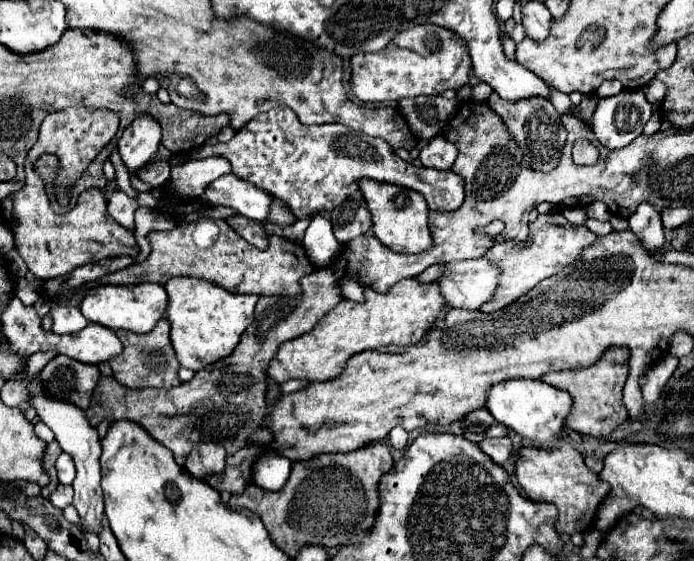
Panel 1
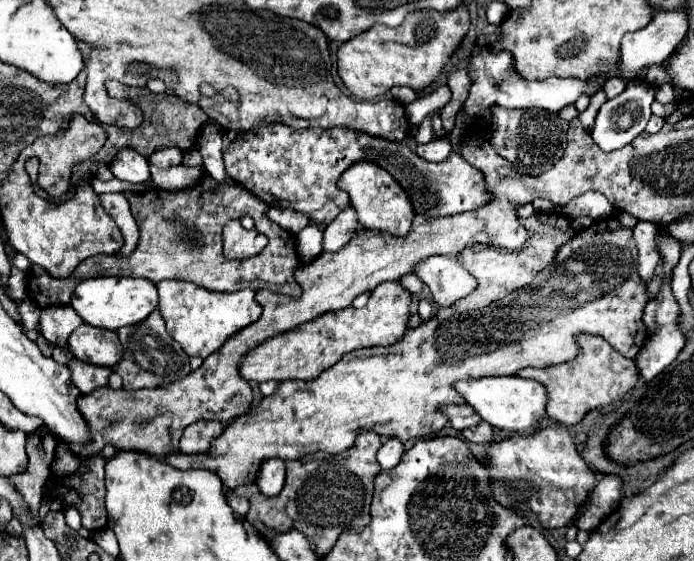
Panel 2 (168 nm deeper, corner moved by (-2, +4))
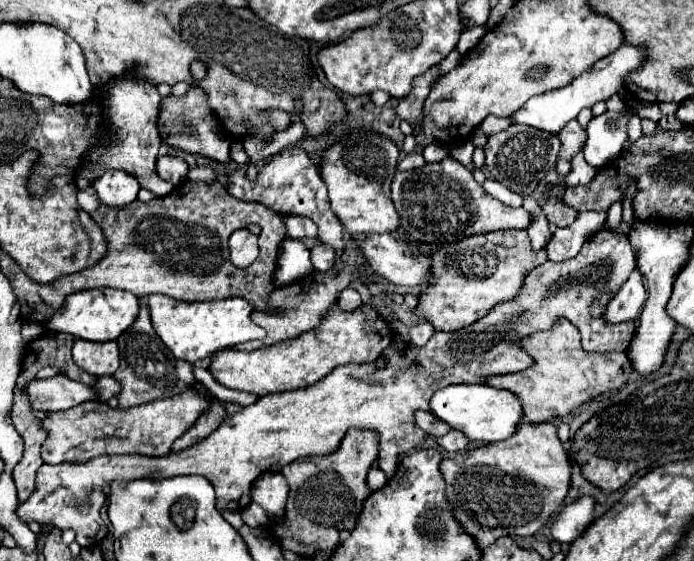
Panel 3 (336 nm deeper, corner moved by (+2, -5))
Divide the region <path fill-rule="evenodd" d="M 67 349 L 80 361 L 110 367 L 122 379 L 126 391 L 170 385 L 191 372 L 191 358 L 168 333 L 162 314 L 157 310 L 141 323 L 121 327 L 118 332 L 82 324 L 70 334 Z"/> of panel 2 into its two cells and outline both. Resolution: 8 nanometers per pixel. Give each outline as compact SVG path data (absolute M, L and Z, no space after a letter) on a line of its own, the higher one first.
M157 310L152 311L141 323L121 327L117 334L124 352L121 361L111 369L122 379L126 391L170 385L191 372L191 358L168 333L162 314Z
M87 324L80 325L70 334L67 349L80 361L110 368L121 361L124 352L117 332Z

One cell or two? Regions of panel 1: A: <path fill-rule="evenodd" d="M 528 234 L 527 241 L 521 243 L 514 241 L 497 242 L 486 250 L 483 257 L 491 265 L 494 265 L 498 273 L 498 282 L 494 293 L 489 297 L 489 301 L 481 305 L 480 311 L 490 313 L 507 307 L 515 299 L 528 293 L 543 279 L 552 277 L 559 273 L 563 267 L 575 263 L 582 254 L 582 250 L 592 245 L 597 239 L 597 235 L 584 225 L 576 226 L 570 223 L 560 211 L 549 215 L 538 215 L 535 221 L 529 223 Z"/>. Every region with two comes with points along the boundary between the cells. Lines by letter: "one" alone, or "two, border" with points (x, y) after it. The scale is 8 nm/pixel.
A: one

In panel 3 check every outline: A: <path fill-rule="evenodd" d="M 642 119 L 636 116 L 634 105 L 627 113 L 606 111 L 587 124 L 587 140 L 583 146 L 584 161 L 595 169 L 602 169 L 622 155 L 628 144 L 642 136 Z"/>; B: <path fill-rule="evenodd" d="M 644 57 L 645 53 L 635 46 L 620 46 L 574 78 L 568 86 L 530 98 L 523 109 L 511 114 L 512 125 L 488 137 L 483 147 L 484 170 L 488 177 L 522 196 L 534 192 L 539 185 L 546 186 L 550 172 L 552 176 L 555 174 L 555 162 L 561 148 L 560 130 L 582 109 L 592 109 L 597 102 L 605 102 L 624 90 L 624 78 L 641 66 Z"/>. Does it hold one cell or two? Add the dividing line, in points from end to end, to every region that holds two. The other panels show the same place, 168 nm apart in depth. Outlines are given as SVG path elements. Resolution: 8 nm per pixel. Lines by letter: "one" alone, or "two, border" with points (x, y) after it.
A: two, border (635, 114), (626, 126), (626, 141), (628, 143)
B: two, border (514, 122), (523, 123), (557, 135)

